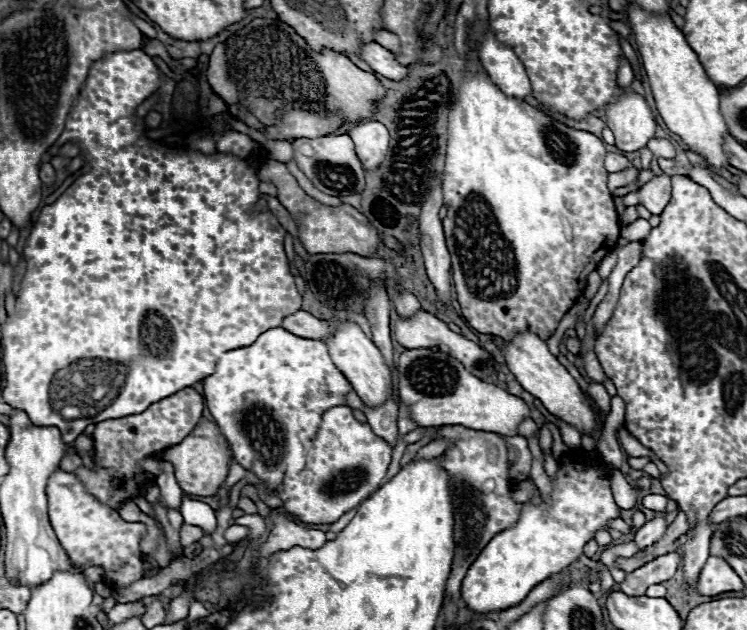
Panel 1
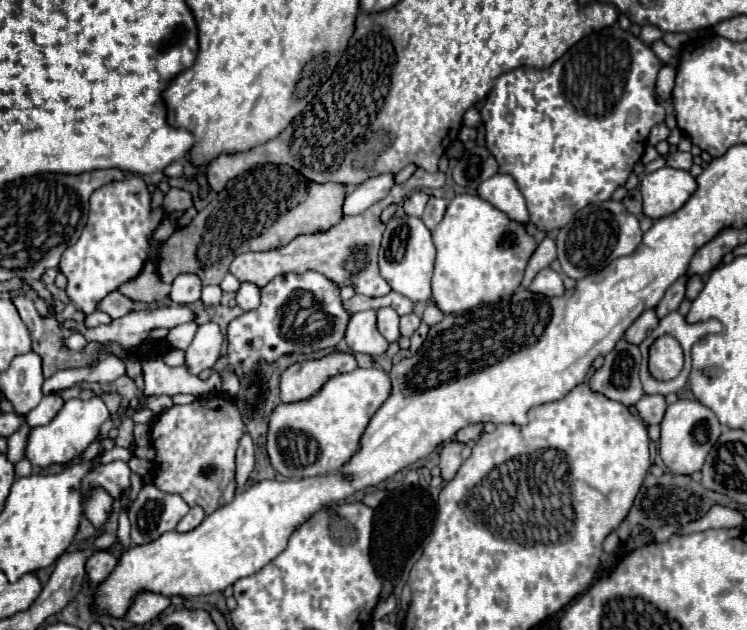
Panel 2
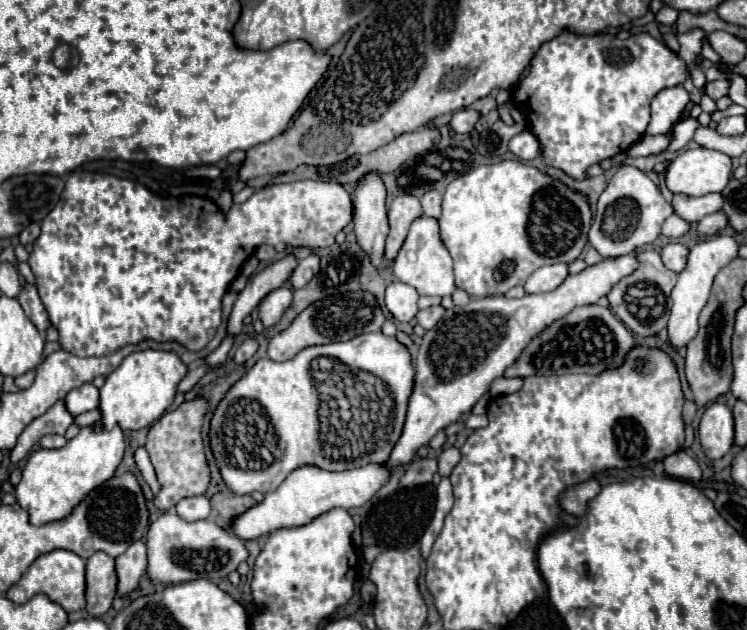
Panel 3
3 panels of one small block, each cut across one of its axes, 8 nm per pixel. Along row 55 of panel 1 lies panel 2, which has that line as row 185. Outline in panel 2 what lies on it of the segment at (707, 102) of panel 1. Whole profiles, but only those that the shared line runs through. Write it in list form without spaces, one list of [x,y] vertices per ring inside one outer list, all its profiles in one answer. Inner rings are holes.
[[[660,168],[646,174],[640,182],[642,194],[642,214],[658,220],[684,206],[684,202],[696,190],[696,180],[686,170]]]

